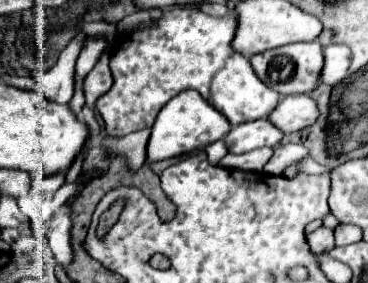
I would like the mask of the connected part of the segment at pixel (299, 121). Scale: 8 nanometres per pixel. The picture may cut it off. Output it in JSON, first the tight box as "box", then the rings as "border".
{"box":[270,95,320,133],"border":[[[310,95],[284,97],[272,111],[270,121],[284,133],[294,133],[316,123],[320,111]]]}

